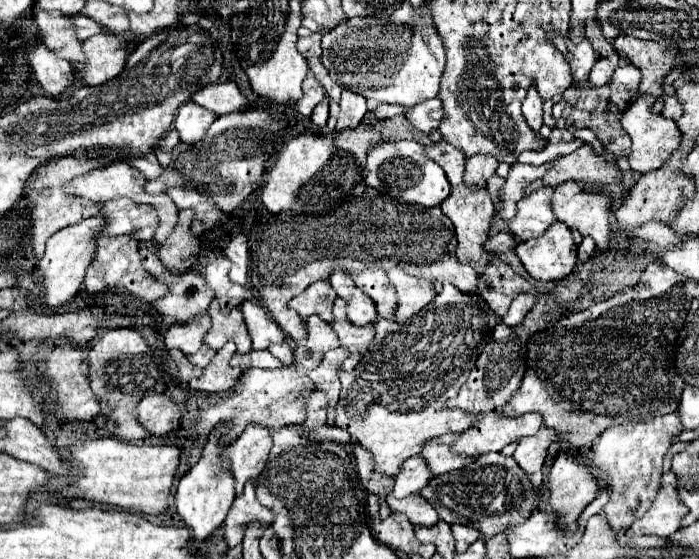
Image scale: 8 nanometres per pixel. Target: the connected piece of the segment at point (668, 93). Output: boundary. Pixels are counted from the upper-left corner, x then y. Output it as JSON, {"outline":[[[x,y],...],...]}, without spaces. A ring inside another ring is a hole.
{"outline":[[[674,70],[664,79],[666,83],[664,83],[664,111],[662,111],[662,115],[668,119],[678,119],[682,115],[682,105],[676,99],[676,90],[673,87],[674,79],[679,76],[680,73]]]}

